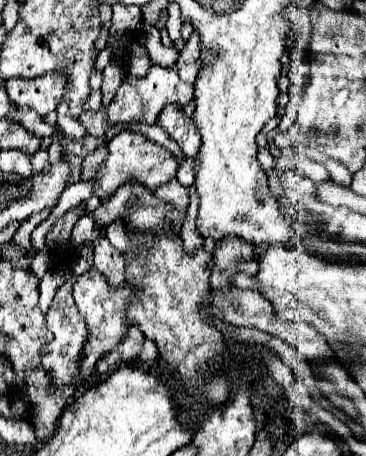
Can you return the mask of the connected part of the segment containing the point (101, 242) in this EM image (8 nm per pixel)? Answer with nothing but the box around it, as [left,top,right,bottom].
[93,237,125,285]

